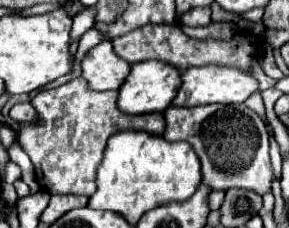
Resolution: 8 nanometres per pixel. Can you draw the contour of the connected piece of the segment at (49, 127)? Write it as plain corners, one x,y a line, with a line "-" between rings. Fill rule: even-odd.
76,77
60,87
40,91
32,105
38,111
36,123
22,123
18,133
20,147
28,153
36,169
36,181
48,193
92,195
96,191
96,169
102,163
104,147
110,135
126,129
164,133
164,115
128,115
116,105
118,91
92,91
84,77

